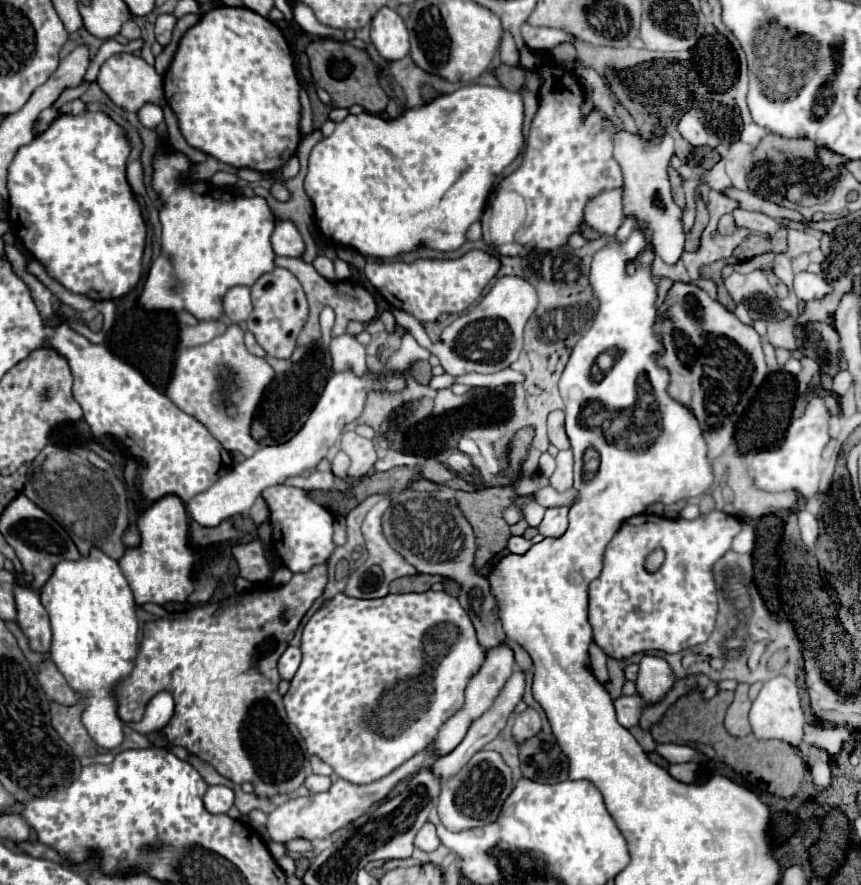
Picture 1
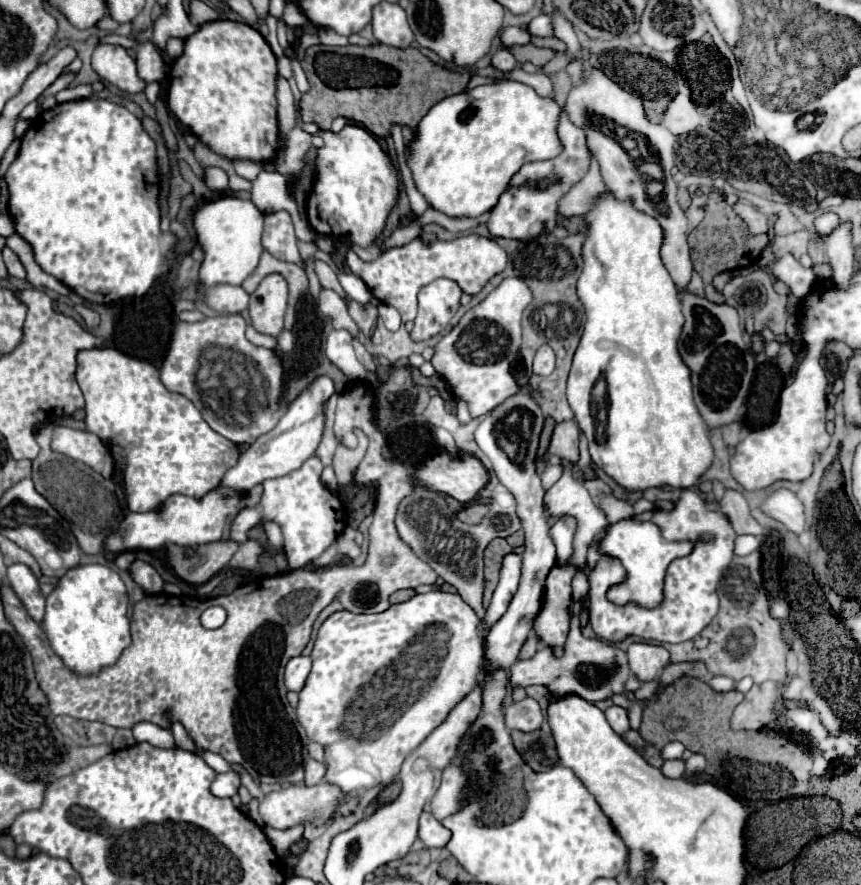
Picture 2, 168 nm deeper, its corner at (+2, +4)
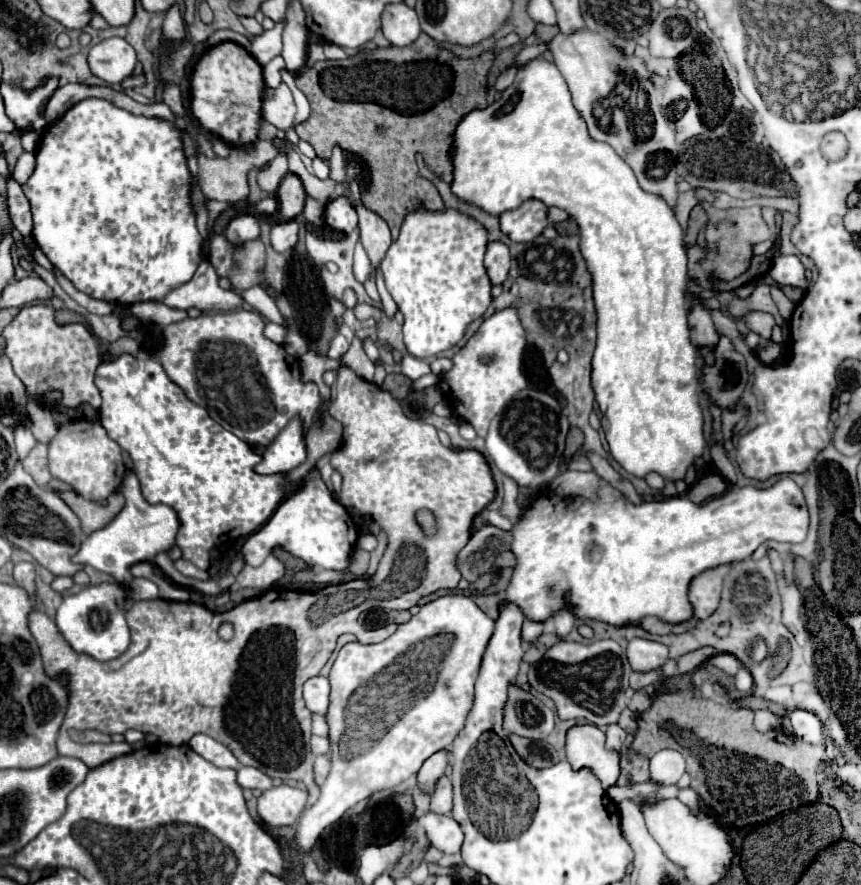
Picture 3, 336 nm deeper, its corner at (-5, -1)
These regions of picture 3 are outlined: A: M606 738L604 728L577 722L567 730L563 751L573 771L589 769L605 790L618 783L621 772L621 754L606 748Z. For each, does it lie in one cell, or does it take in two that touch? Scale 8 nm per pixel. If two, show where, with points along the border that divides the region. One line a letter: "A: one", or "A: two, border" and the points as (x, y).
A: one

